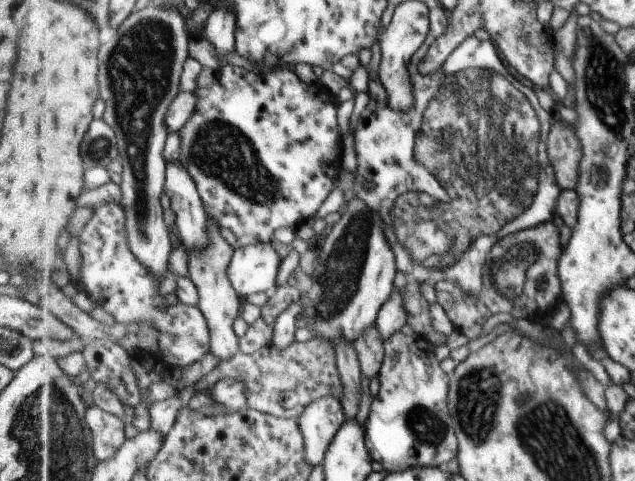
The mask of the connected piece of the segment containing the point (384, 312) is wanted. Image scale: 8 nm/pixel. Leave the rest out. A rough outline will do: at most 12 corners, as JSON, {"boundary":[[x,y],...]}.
{"boundary":[[395,289],[376,326],[383,341],[407,324],[404,291]]}

